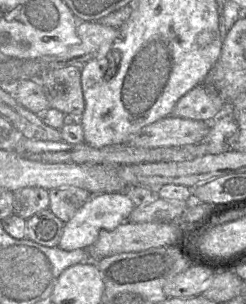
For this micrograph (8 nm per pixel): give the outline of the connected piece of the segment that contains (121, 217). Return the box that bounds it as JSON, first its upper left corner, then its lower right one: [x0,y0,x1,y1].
[58,192,134,251]

